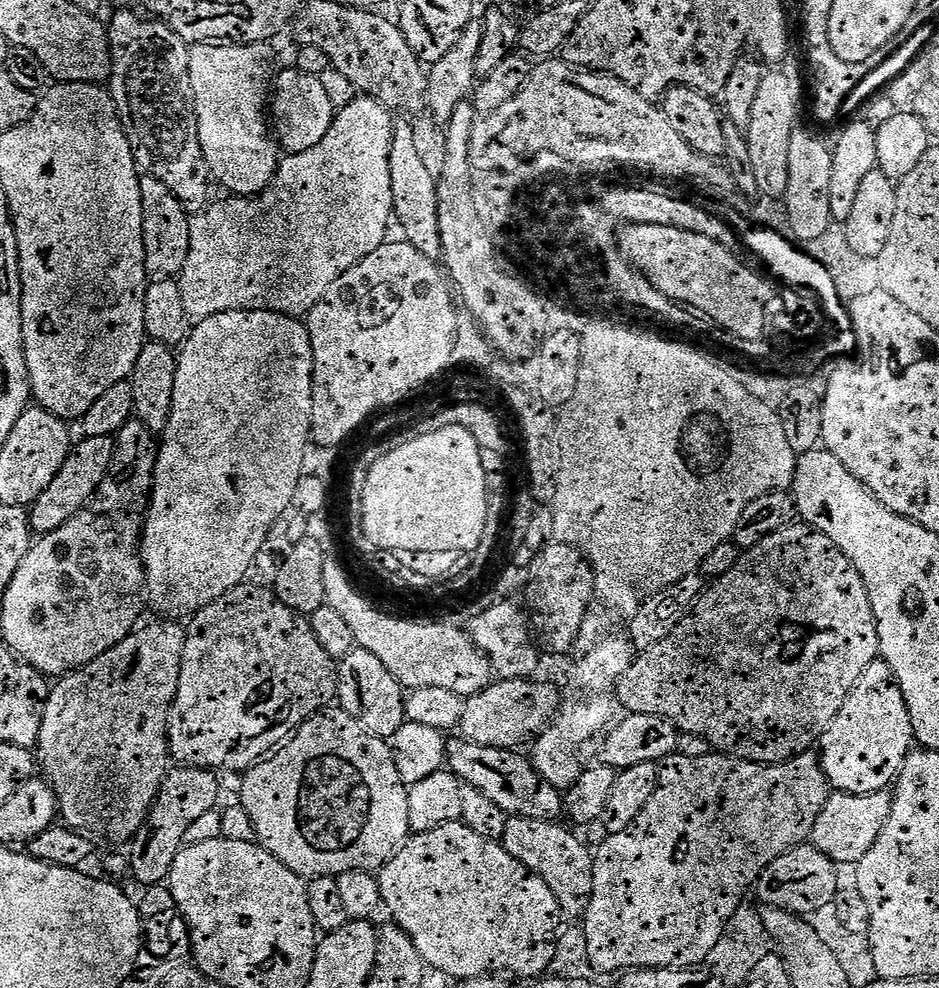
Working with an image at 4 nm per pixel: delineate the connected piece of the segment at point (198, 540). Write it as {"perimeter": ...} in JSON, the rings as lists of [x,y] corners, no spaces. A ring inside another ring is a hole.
{"perimeter":[[[223,312],[222,314],[214,314],[210,318],[199,321],[193,327],[188,341],[182,345],[178,352],[176,361],[176,377],[174,378],[174,402],[170,410],[170,418],[168,424],[164,427],[162,439],[158,444],[156,454],[156,473],[152,479],[152,498],[148,501],[148,515],[145,517],[145,528],[142,533],[142,555],[144,557],[144,579],[146,581],[146,600],[152,608],[164,618],[191,618],[196,613],[202,611],[206,606],[210,606],[210,602],[214,602],[218,598],[222,598],[222,594],[226,594],[230,590],[234,590],[239,584],[245,583],[249,579],[248,571],[256,564],[256,559],[260,556],[260,551],[264,548],[264,543],[268,540],[268,535],[272,532],[272,527],[279,522],[284,516],[284,511],[292,508],[292,499],[294,492],[298,488],[300,477],[306,472],[304,467],[304,459],[308,456],[308,448],[310,449],[310,441],[312,438],[312,415],[314,414],[314,350],[310,334],[308,333],[307,323],[301,322],[295,316],[283,316],[281,312]]]}

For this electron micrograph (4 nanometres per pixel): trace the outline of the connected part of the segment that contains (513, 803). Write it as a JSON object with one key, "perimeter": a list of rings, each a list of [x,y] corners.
{"perimeter":[[[449,739],[447,767],[464,781],[469,789],[486,794],[492,802],[498,802],[509,816],[538,818],[539,820],[561,819],[566,812],[565,797],[562,792],[540,776],[533,761],[519,751],[494,746],[478,746],[472,740]]]}

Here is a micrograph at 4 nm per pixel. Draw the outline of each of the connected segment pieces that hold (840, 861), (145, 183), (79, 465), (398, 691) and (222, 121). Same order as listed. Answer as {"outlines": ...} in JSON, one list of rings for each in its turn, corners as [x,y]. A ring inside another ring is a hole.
{"outlines":[[[[833,791],[822,814],[818,816],[818,822],[810,837],[811,843],[815,844],[818,850],[822,850],[822,854],[835,860],[837,865],[859,865],[860,859],[872,849],[874,842],[878,842],[892,813],[892,799],[887,791],[871,792],[861,796]]],[[[144,174],[140,177],[140,193],[142,194],[142,238],[144,239],[144,265],[148,271],[149,281],[171,280],[179,277],[186,266],[186,254],[190,254],[190,212],[166,186],[166,182],[158,182],[158,178]]],[[[107,436],[106,438],[84,438],[81,441],[81,444],[79,441],[68,453],[66,462],[62,470],[58,470],[54,482],[50,482],[50,486],[42,490],[36,503],[31,505],[30,523],[33,533],[53,532],[66,522],[70,522],[70,518],[74,518],[85,508],[89,500],[95,496],[102,481],[107,478],[116,449],[115,439]]],[[[356,647],[348,656],[338,664],[338,692],[348,704],[356,704],[355,715],[361,724],[375,736],[391,738],[396,735],[397,730],[406,723],[404,715],[404,701],[406,690],[390,674],[382,662],[382,658],[374,658],[370,650]]],[[[213,42],[210,44],[194,44],[189,47],[188,57],[190,58],[190,86],[194,86],[194,102],[196,103],[196,113],[198,114],[198,138],[202,142],[202,154],[208,163],[208,171],[211,179],[216,180],[225,188],[225,193],[237,196],[259,196],[265,192],[272,184],[272,180],[276,177],[276,171],[280,168],[282,159],[282,149],[274,135],[273,129],[270,127],[270,77],[272,72],[272,47],[271,43],[263,44],[229,44],[227,42]]]]}

